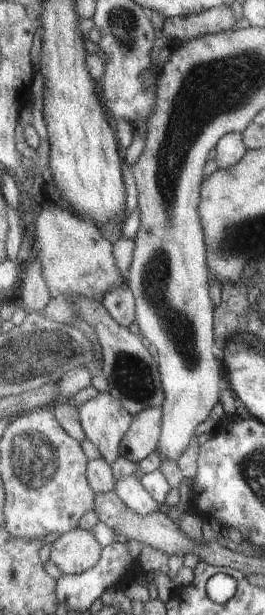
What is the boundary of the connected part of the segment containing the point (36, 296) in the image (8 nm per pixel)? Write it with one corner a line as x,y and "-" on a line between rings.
35,258
31,261
27,272
22,276
19,299
29,311
40,313
51,302
49,285
41,271
41,261

